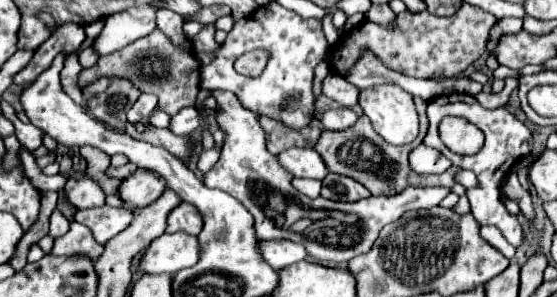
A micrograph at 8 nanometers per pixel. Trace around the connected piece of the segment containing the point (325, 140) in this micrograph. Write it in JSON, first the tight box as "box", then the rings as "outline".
{"box":[314,97,456,195],"outline":[[[418,97],[418,109],[420,109],[420,133],[418,137],[408,143],[408,145],[390,145],[386,141],[382,141],[378,137],[378,133],[372,129],[372,123],[366,115],[362,115],[354,127],[344,129],[344,131],[322,131],[318,145],[314,145],[314,149],[318,151],[318,155],[322,157],[324,165],[328,167],[328,171],[338,173],[338,175],[346,175],[352,177],[356,181],[360,181],[372,195],[396,195],[400,191],[404,191],[408,185],[414,187],[434,187],[434,185],[446,185],[452,187],[454,181],[454,173],[456,167],[450,167],[448,171],[444,171],[442,175],[420,175],[414,173],[408,165],[408,153],[418,147],[428,131],[428,117],[426,117],[426,101]]]}

